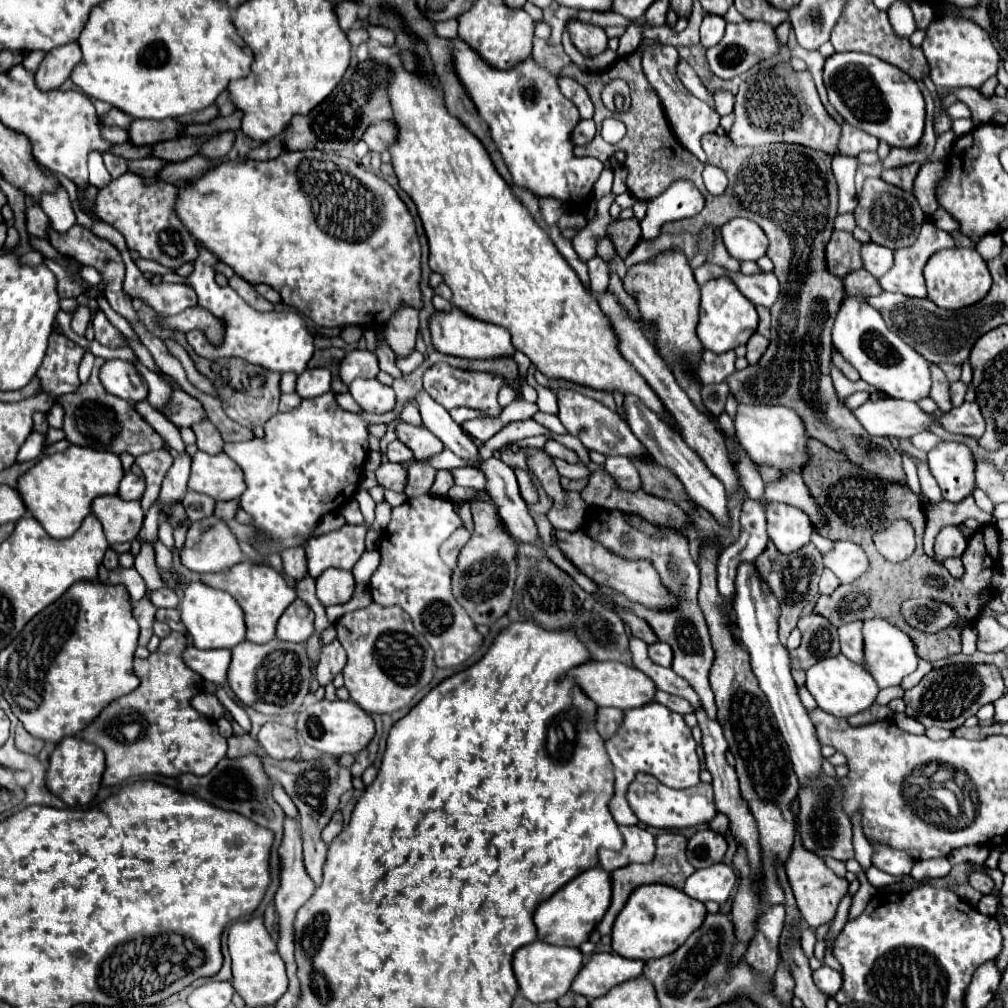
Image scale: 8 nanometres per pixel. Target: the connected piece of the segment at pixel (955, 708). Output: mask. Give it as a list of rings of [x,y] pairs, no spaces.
[[[957,664],[945,666],[941,670],[931,670],[915,688],[907,690],[903,700],[907,704],[905,714],[923,722],[925,728],[941,726],[947,730],[955,730],[963,726],[963,722],[977,714],[983,704],[995,702],[1005,694],[1005,684],[995,666],[987,664]]]

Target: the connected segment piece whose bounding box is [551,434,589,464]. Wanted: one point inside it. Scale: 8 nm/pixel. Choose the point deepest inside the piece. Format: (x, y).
(570, 441)

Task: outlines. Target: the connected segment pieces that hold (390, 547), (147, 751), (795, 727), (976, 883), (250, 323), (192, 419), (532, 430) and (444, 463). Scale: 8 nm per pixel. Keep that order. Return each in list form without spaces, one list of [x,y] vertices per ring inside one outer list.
[[[425,494],[421,498],[413,498],[411,502],[403,502],[401,506],[393,508],[393,518],[381,540],[381,564],[369,582],[369,592],[371,592],[375,604],[379,604],[379,606],[397,604],[411,616],[415,628],[427,638],[427,642],[435,650],[437,668],[455,668],[455,666],[463,664],[471,654],[475,654],[479,650],[479,646],[483,642],[483,636],[477,632],[469,614],[465,614],[465,610],[453,598],[451,568],[439,558],[439,546],[461,526],[463,526],[463,520],[455,512],[455,504],[449,498]]]
[[[169,634],[161,640],[157,652],[151,652],[147,658],[135,658],[133,668],[141,680],[141,686],[131,692],[129,696],[123,696],[115,702],[111,702],[83,732],[81,738],[85,742],[93,742],[105,752],[107,768],[103,774],[105,786],[117,786],[133,776],[143,774],[161,774],[161,776],[179,776],[179,774],[197,774],[205,776],[227,752],[227,740],[219,736],[217,722],[203,716],[191,706],[191,698],[197,696],[197,692],[203,692],[203,678],[193,672],[183,662],[183,652],[187,646],[187,638],[183,634]]]
[[[743,562],[737,568],[737,580],[735,580],[735,616],[737,616],[737,628],[739,638],[745,646],[745,650],[751,656],[751,670],[759,682],[759,688],[767,696],[771,710],[779,722],[779,730],[789,746],[793,770],[801,782],[807,780],[807,774],[821,772],[821,746],[817,742],[813,722],[807,716],[805,706],[801,704],[797,696],[797,686],[791,676],[791,664],[789,664],[789,652],[781,646],[777,638],[777,620],[779,620],[779,602],[773,594],[763,594],[763,578],[757,574],[755,566],[751,562]]]
[[[973,872],[973,874],[969,876],[969,884],[971,884],[975,890],[979,890],[981,894],[989,894],[989,892],[993,890],[993,880],[991,880],[985,872]]]
[[[199,248],[199,258],[195,262],[195,268],[189,276],[177,276],[177,274],[165,274],[165,282],[179,282],[179,284],[189,284],[197,296],[199,296],[199,306],[205,310],[211,310],[215,318],[219,318],[225,326],[225,336],[221,346],[213,346],[201,330],[189,332],[191,336],[191,346],[197,354],[205,358],[221,358],[221,356],[239,356],[247,362],[259,364],[267,370],[273,372],[297,372],[301,374],[307,368],[307,362],[313,356],[313,334],[307,330],[307,322],[299,312],[293,310],[273,310],[273,312],[257,312],[251,306],[247,306],[237,292],[233,292],[231,287],[217,286],[215,282],[215,272],[213,264],[217,258],[209,254],[207,250]]]
[[[171,392],[171,398],[163,406],[161,414],[177,428],[191,426],[191,424],[201,422],[205,418],[205,410],[203,410],[201,402],[185,392]]]
[[[521,420],[521,422],[511,422],[507,426],[503,426],[495,436],[491,436],[487,442],[483,442],[479,446],[479,454],[481,458],[491,458],[493,452],[497,448],[501,448],[507,442],[515,442],[519,438],[527,438],[527,436],[539,436],[539,434],[551,434],[549,430],[545,430],[541,424],[537,424],[535,420]]]
[[[445,448],[441,454],[433,456],[431,458],[431,466],[435,468],[453,468],[453,466],[479,466],[477,460],[465,460],[465,458],[459,458],[455,456],[449,448]]]

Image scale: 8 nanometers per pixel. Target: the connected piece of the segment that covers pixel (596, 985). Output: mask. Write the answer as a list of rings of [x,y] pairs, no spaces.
[[[593,954],[591,960],[581,968],[577,978],[571,984],[571,990],[575,994],[581,994],[585,998],[597,998],[609,992],[613,986],[637,978],[637,974],[643,974],[645,962],[641,960],[627,960],[619,954]]]

